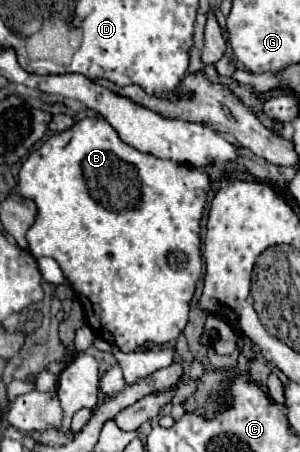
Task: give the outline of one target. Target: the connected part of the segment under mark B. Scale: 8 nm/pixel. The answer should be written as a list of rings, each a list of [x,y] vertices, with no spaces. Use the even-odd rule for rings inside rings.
[[[84,118],[84,120],[76,122],[70,130],[50,136],[38,150],[30,152],[30,156],[22,162],[22,168],[20,168],[20,174],[18,174],[18,190],[24,198],[34,200],[36,206],[38,206],[36,222],[26,234],[32,256],[34,258],[52,256],[58,262],[62,274],[70,280],[70,284],[78,292],[78,298],[80,298],[84,312],[86,312],[86,324],[90,328],[94,328],[94,332],[100,332],[100,336],[104,340],[108,340],[110,344],[116,344],[124,352],[132,352],[134,348],[146,344],[146,342],[164,344],[164,342],[172,342],[172,340],[178,338],[178,334],[184,330],[184,326],[188,322],[188,306],[190,306],[190,300],[194,296],[196,282],[202,275],[200,221],[202,220],[202,212],[206,208],[208,190],[210,190],[210,178],[208,178],[206,172],[202,172],[200,168],[188,166],[188,164],[180,164],[180,162],[162,160],[162,158],[156,158],[156,156],[150,156],[150,154],[142,154],[142,152],[134,150],[132,146],[124,144],[118,138],[118,134],[114,132],[114,128],[104,118]],[[170,254],[180,254],[180,256],[184,256],[184,260],[176,260],[176,264],[170,266],[170,262],[168,262]]]

